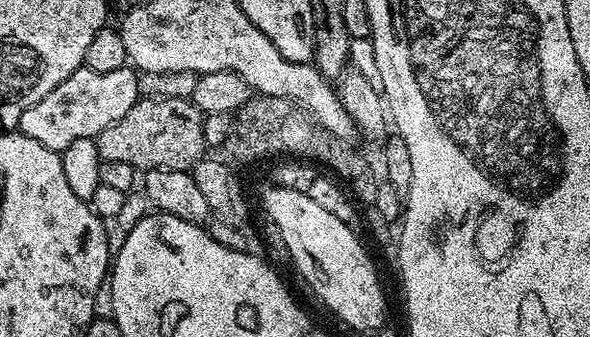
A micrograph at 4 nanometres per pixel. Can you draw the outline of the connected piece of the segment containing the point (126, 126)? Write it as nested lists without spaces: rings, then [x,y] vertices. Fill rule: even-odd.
[[[143,97],[125,113],[125,117],[121,117],[121,121],[113,121],[109,129],[95,136],[97,153],[102,161],[122,161],[140,172],[153,169],[190,171],[205,155],[204,118],[203,112],[195,108],[190,99]]]

